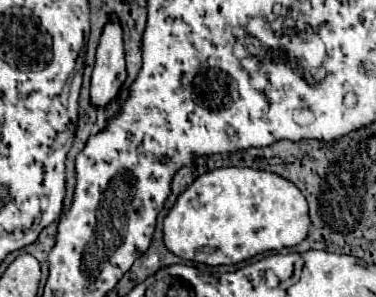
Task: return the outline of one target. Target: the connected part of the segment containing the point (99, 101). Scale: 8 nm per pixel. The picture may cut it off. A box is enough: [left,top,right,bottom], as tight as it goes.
[91,19,125,107]

